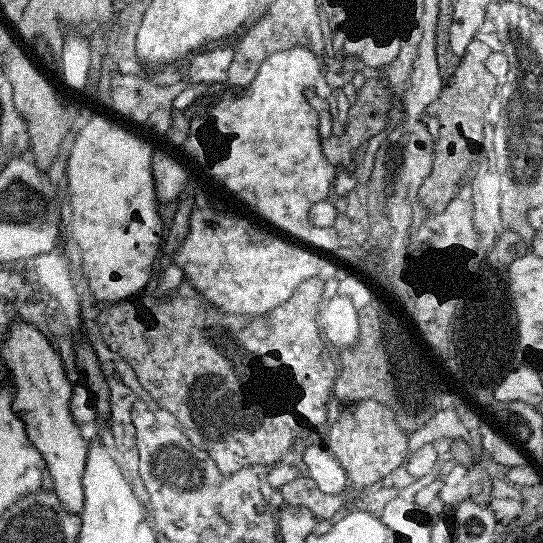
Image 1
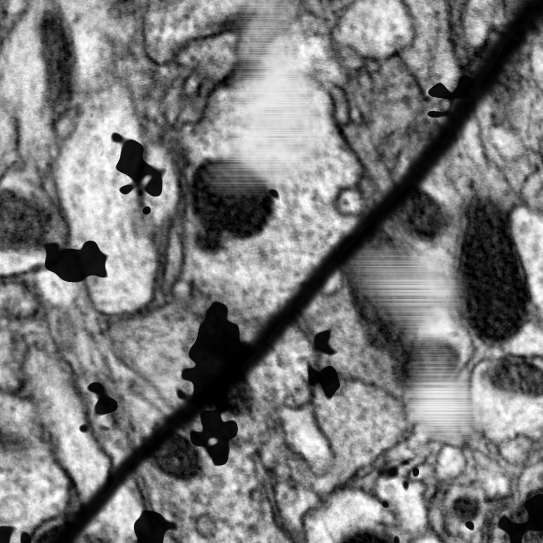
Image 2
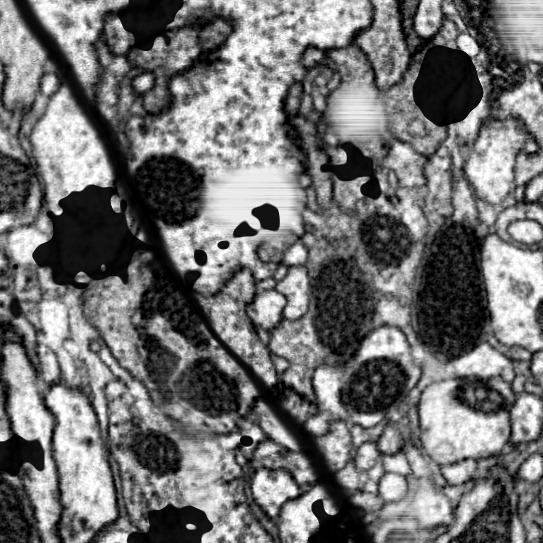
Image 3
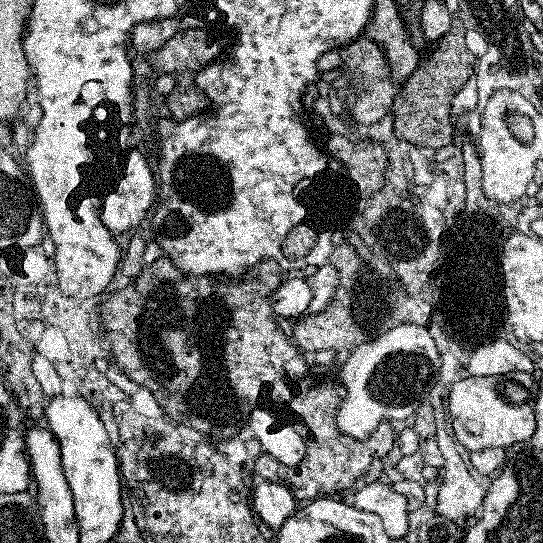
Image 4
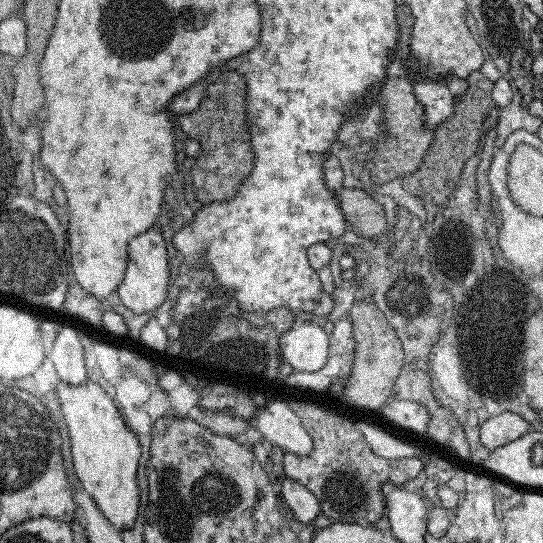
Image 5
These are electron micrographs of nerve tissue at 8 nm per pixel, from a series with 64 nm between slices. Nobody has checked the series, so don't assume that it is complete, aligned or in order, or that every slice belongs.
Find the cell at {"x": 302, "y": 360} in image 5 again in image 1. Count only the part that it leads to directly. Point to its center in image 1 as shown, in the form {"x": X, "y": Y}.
{"x": 340, "y": 320}

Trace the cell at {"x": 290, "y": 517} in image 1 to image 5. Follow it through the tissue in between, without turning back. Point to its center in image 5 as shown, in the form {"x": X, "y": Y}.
{"x": 302, "y": 502}

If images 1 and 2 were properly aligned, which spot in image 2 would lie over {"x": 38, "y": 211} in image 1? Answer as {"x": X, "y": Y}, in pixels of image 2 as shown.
{"x": 33, "y": 227}

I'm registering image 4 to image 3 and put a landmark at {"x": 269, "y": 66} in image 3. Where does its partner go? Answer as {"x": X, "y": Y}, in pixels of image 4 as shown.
{"x": 285, "y": 66}

